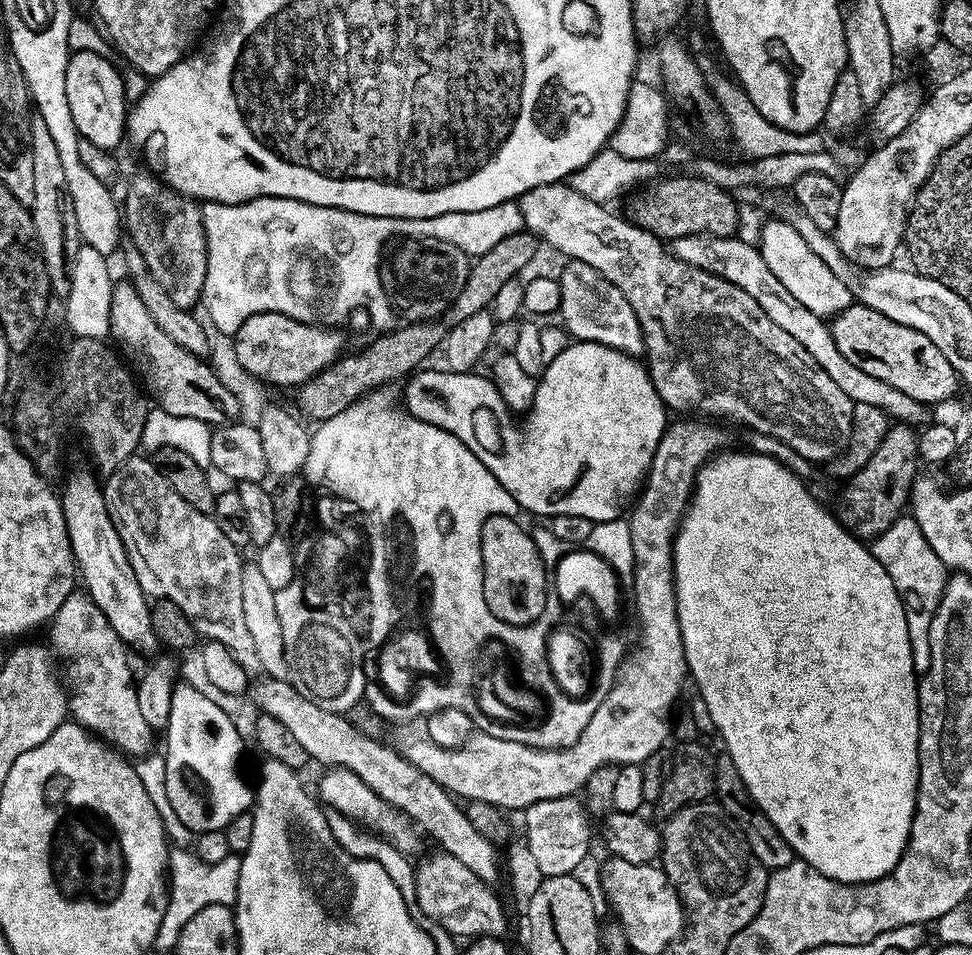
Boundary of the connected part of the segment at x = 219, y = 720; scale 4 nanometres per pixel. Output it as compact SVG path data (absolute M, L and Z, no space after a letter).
M177 683L172 690L168 727L163 736L166 795L170 797L170 806L174 806L174 814L182 818L192 833L221 831L235 816L243 816L251 809L254 792L240 773L240 751L244 744L240 741L240 732L235 722L224 713L222 705L215 704L202 689L192 684Z

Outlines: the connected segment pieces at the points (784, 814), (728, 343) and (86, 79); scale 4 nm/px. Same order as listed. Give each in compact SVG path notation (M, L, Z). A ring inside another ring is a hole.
M743 450L744 452L721 451L713 455L707 462L701 464L696 473L694 487L690 492L690 499L681 515L675 537L672 541L672 584L676 587L676 613L678 626L682 634L684 657L688 663L688 674L691 683L696 683L695 691L706 702L706 710L710 710L710 718L716 727L715 735L720 736L724 743L723 751L738 766L738 774L742 774L742 782L746 782L746 790L750 790L750 798L770 818L772 825L786 838L788 845L799 859L807 862L808 867L818 870L826 878L846 882L847 884L865 884L871 880L880 880L887 872L892 872L894 866L904 853L908 845L910 826L916 809L916 790L920 781L920 767L918 766L918 738L920 737L920 693L918 691L918 673L914 666L914 658L910 650L910 634L906 630L906 614L902 610L902 602L898 590L894 590L894 582L890 582L890 574L882 570L882 562L874 558L871 547L859 536L848 531L831 511L828 512L812 497L812 492L803 484L801 477L785 464L779 464L774 456L763 456L760 452Z
M568 182L534 186L534 190L526 190L526 194L518 197L518 203L527 231L543 243L545 240L554 251L561 252L564 258L581 260L586 262L586 266L594 266L594 270L598 270L602 274L602 278L606 278L614 286L618 286L618 290L622 290L626 302L630 302L634 314L641 324L641 332L644 335L644 352L646 357L648 356L648 360L646 359L648 376L654 382L658 394L669 409L697 408L698 411L709 412L712 416L729 416L730 419L745 424L752 432L761 432L763 436L773 436L786 442L786 446L793 448L803 460L809 462L815 462L815 460L827 462L833 456L837 456L842 449L848 447L852 429L852 399L846 394L842 394L842 390L838 390L836 383L830 379L830 374L826 374L826 370L822 370L822 366L818 366L818 362L814 362L814 358L810 358L810 354L806 354L806 350L802 346L798 346L798 342L794 342L794 338L790 338L790 334L786 334L786 330L782 330L782 326L774 326L774 322L766 316L765 311L758 306L754 298L750 294L746 294L746 291L739 289L733 282L728 282L726 278L718 277L704 269L699 269L698 266L680 261L669 251L665 241L660 240L654 233L648 233L646 229L633 224L623 215L620 217L615 216L612 212L607 212L608 208L603 203L583 197L577 190L572 189Z
M99 52L71 53L66 66L66 95L79 139L113 150L125 139L130 104L124 101L124 80L108 58Z

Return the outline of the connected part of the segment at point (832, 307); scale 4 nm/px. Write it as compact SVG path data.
M779 218L769 219L760 235L758 249L774 277L786 286L786 290L802 306L817 316L821 318L837 316L839 312L846 310L854 303L850 290L833 275L833 271L822 262L821 258L818 258L810 247L806 246L805 239L786 221Z

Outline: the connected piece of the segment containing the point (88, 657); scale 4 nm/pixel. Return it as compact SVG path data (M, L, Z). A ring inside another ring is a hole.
M74 590L52 617L51 628L51 651L68 660L63 675L70 693L68 711L71 719L129 757L139 758L151 753L154 729L138 710L136 684L128 665L130 652L118 634L114 634L114 626L106 622L106 614L94 606L87 592Z

